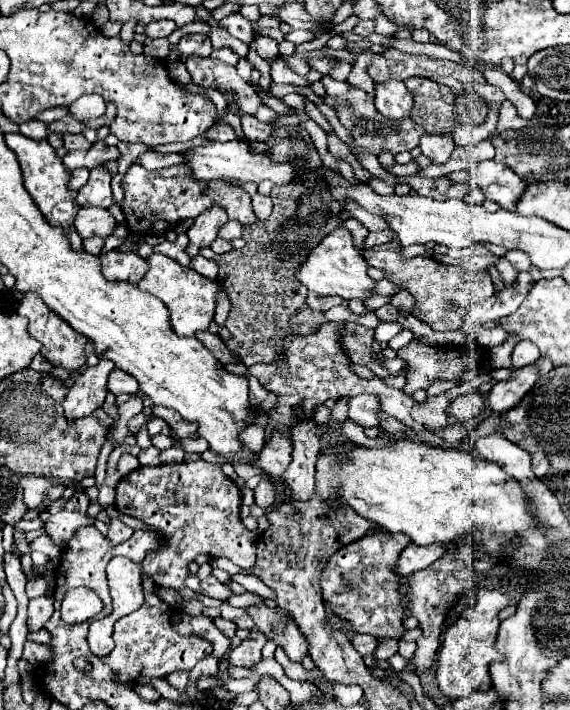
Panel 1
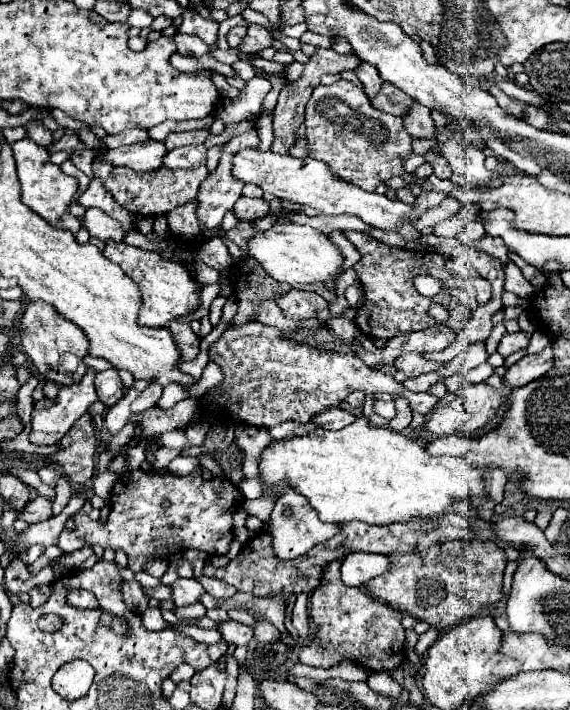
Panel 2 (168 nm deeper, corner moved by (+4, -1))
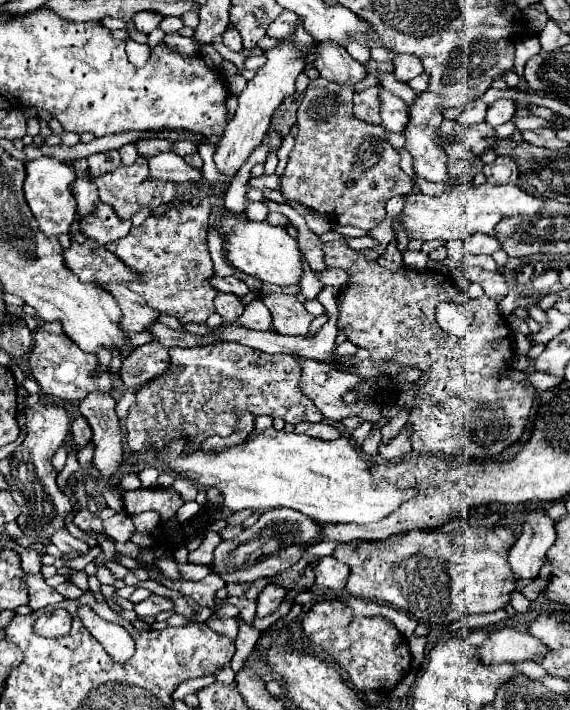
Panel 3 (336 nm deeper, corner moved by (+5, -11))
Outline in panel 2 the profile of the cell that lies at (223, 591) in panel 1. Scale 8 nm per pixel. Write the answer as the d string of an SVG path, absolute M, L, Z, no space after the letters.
M177 579L173 585L173 601L177 607L189 607L189 605L195 605L201 601L201 597L205 595L205 587L195 579Z

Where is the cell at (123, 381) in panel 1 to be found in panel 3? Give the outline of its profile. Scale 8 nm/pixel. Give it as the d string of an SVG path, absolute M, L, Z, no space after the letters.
M92 393L80 401L78 411L86 417L88 425L94 431L94 467L100 477L108 481L122 465L124 459L124 429L114 411L116 401L110 393Z

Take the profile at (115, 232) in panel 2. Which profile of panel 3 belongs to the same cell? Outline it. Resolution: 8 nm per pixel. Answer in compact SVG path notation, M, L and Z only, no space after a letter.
M209 196L196 207L182 201L160 217L150 215L144 227L132 227L126 237L106 247L134 269L134 275L140 275L142 281L132 281L132 291L140 293L152 309L172 315L180 323L204 323L216 311L214 297L220 291L210 285L214 269L206 239L212 207Z

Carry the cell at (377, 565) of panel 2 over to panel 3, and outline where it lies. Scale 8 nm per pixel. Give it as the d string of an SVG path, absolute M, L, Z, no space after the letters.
M320 557L314 567L314 575L316 575L318 587L330 589L332 593L340 593L348 579L348 565L332 557Z

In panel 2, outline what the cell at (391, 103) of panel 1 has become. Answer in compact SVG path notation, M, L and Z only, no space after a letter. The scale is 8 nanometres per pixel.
M361 63L361 65L355 69L355 75L357 75L359 81L365 85L365 91L369 93L369 97L379 95L379 91L381 91L381 87L383 87L385 81L381 81L381 75L377 73L377 69L373 69L373 65Z

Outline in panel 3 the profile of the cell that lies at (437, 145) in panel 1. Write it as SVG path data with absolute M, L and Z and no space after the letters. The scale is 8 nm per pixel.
M380 89L378 93L380 99L380 117L382 117L382 127L388 131L396 131L402 133L404 131L404 123L408 121L408 111L406 111L406 103L392 95L386 89Z

